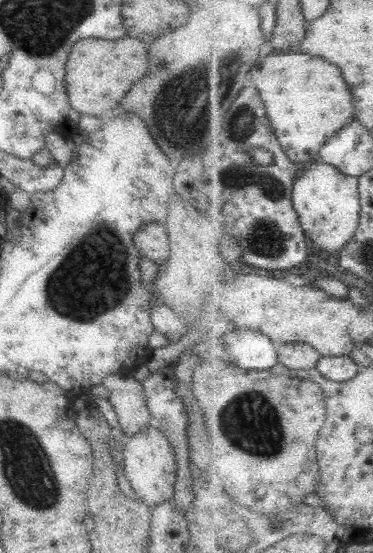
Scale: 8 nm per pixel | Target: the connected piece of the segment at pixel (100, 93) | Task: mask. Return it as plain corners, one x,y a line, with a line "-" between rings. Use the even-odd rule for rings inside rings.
130,36
113,40
81,39
71,47
65,67
65,93
71,109
83,115
99,116
109,109
114,111
127,90
145,76
149,68
147,46

